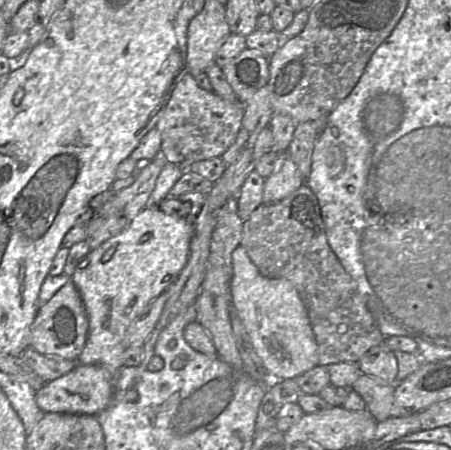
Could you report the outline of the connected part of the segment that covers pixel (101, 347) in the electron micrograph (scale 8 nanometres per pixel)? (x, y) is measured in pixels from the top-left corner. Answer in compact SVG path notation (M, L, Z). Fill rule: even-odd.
M146 207L137 214L128 227L91 250L77 265L72 281L77 288L88 317L88 335L85 346L78 356L78 365L65 375L48 381L36 391L38 407L45 413L97 415L110 405L116 388L119 371L123 368L126 350L123 339L131 322L154 299L159 297L178 277L185 267L194 224L190 219L165 214L158 207Z

